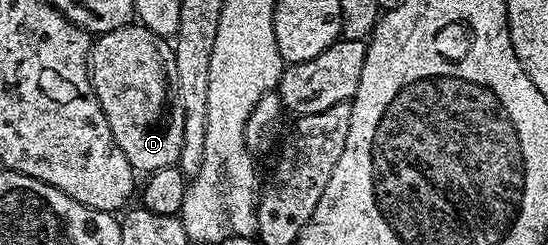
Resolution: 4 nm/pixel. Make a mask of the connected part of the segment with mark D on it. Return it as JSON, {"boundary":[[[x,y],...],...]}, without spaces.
{"boundary":[[[141,24],[121,26],[107,34],[97,35],[90,47],[90,83],[100,108],[112,128],[112,136],[135,171],[153,172],[160,168],[178,166],[184,141],[184,108],[175,89],[176,60],[174,47],[163,35]]]}

